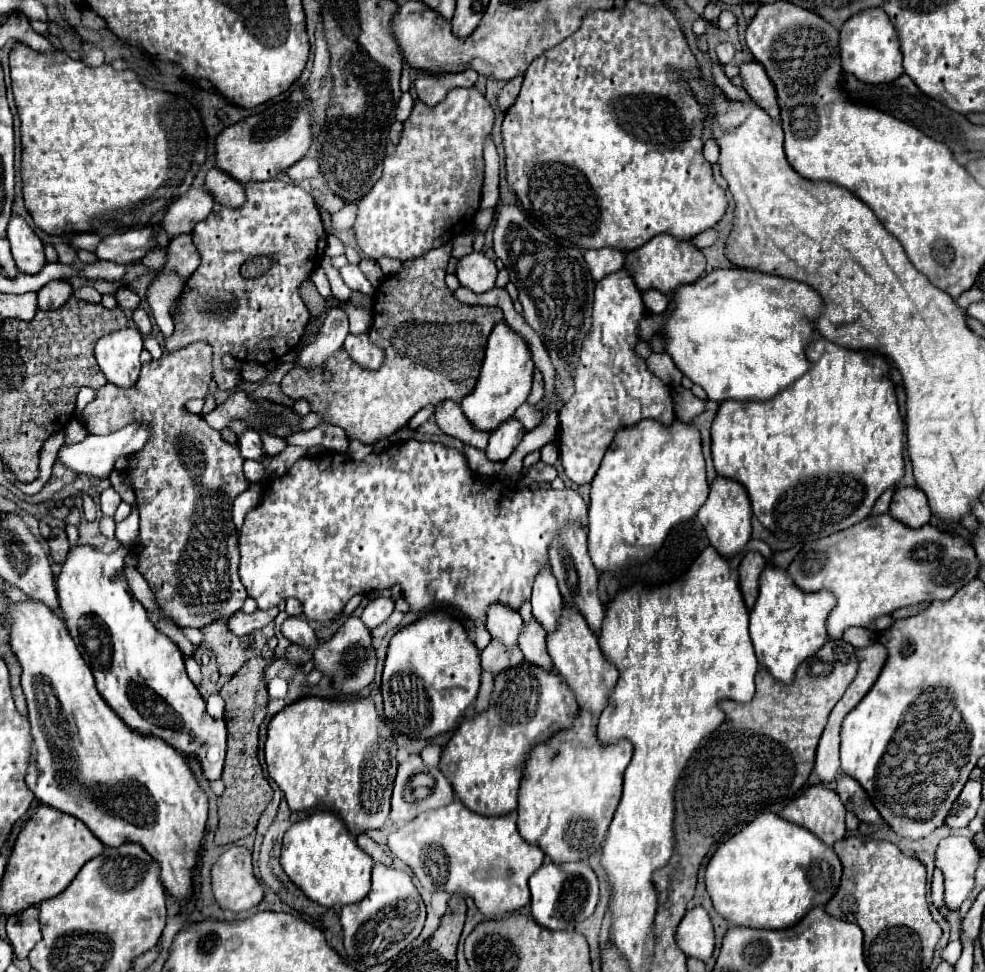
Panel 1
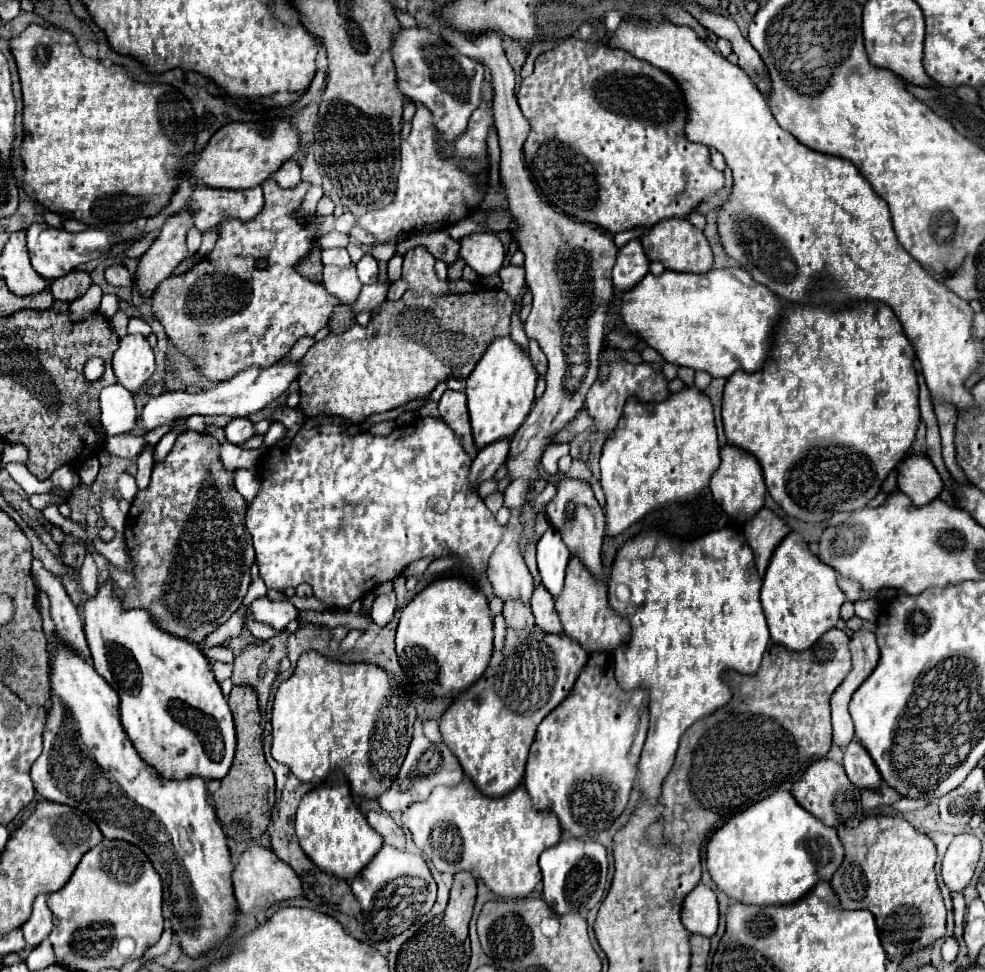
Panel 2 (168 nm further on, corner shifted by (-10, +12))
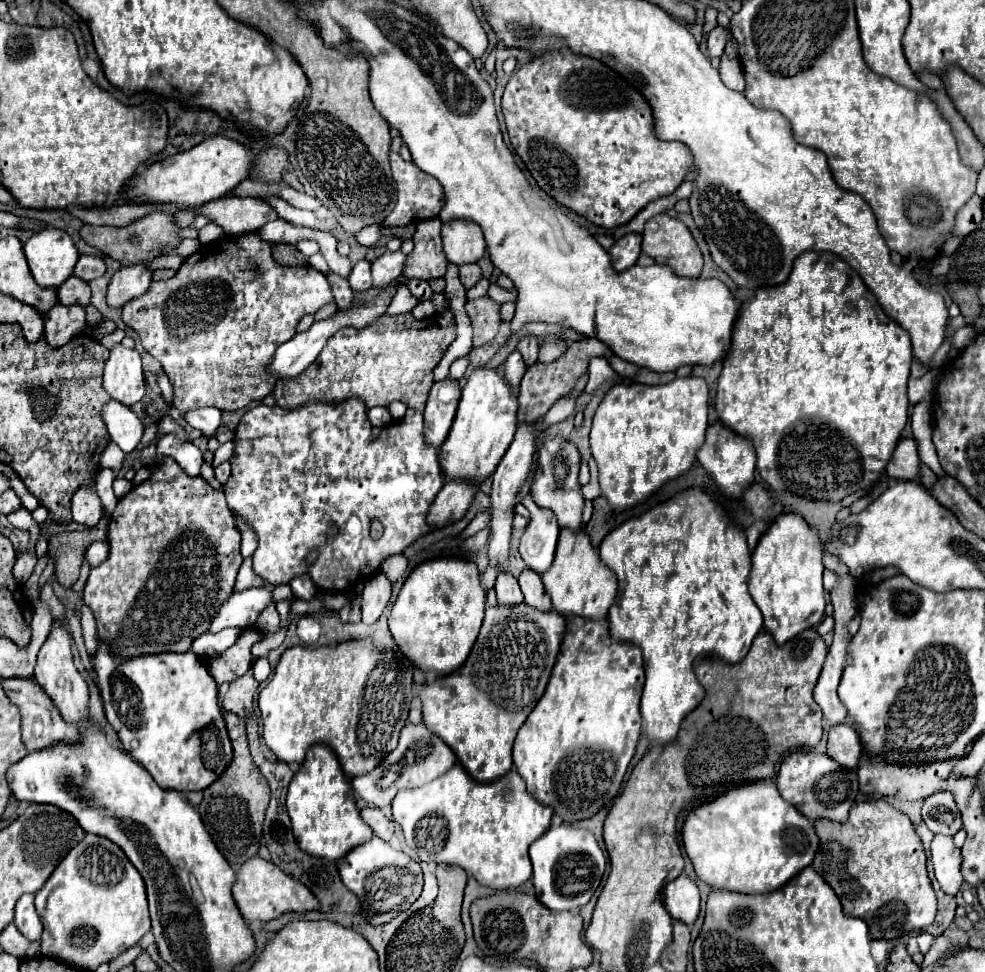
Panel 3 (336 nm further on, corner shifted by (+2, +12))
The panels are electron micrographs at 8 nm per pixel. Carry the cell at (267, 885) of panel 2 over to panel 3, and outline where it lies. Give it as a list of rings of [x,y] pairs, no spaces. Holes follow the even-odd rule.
[[[252,857],[248,863],[244,863],[238,873],[236,873],[236,881],[232,885],[232,897],[244,917],[244,921],[268,921],[268,919],[276,919],[282,913],[288,911],[312,911],[318,909],[318,901],[316,897],[298,881],[292,881],[292,877],[288,877],[286,873],[282,873],[282,869],[278,869],[272,861],[266,861],[262,857]]]

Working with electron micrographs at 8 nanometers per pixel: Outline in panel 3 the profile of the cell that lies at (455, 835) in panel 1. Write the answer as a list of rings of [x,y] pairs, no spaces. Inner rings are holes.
[[[454,765],[442,777],[430,781],[418,789],[404,789],[392,801],[394,821],[402,827],[406,843],[416,851],[424,863],[458,865],[470,873],[480,885],[496,891],[516,889],[532,877],[532,865],[528,859],[528,847],[536,837],[542,837],[550,827],[552,809],[540,805],[526,791],[526,783],[516,771],[508,771],[504,777],[492,783],[476,783],[462,765]]]

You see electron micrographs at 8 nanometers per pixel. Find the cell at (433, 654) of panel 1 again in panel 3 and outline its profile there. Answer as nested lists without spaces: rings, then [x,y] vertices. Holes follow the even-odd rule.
[[[464,559],[426,561],[410,573],[410,577],[400,589],[396,603],[390,609],[388,625],[390,625],[392,639],[398,651],[410,661],[410,665],[420,669],[422,673],[430,673],[430,671],[436,675],[454,673],[458,665],[468,659],[468,653],[476,643],[484,619],[484,603],[486,603],[486,591],[482,589],[478,569],[472,561],[464,561]]]

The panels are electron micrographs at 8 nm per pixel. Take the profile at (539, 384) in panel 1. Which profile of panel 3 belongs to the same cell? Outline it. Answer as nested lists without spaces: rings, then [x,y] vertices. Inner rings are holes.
[[[528,335],[528,337],[522,337],[520,339],[520,343],[518,343],[518,351],[522,353],[522,357],[524,357],[524,363],[526,365],[534,365],[536,363],[536,357],[538,357],[538,339],[536,337],[532,337],[532,335]]]

